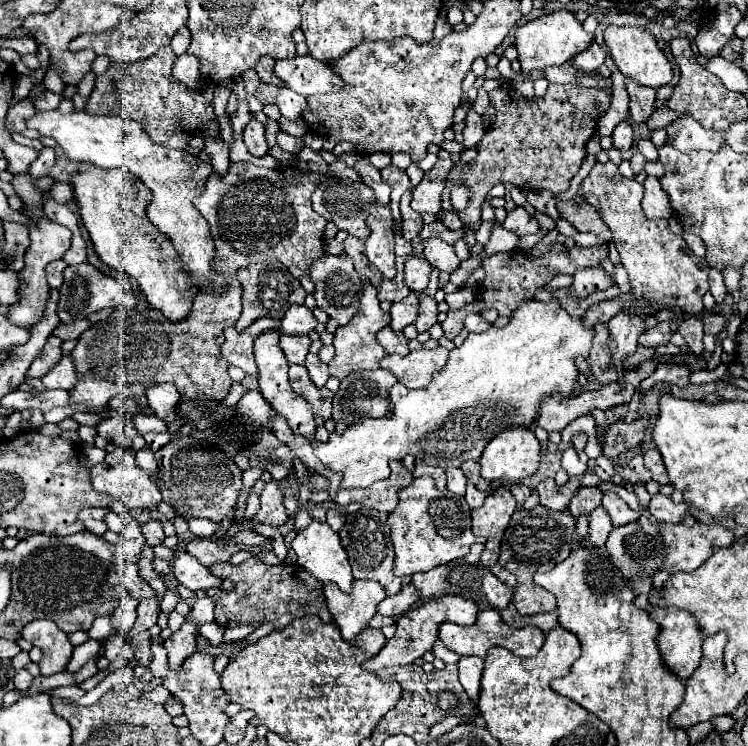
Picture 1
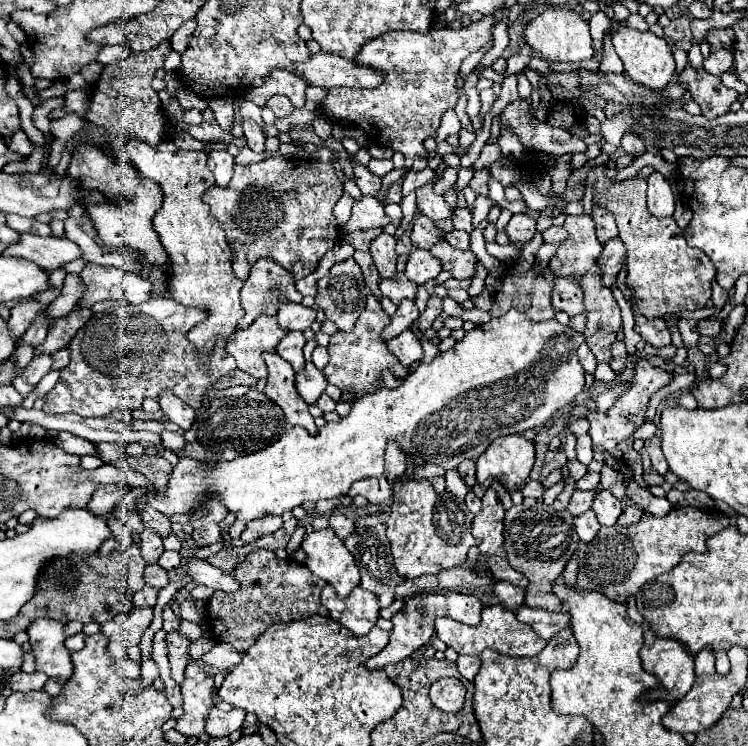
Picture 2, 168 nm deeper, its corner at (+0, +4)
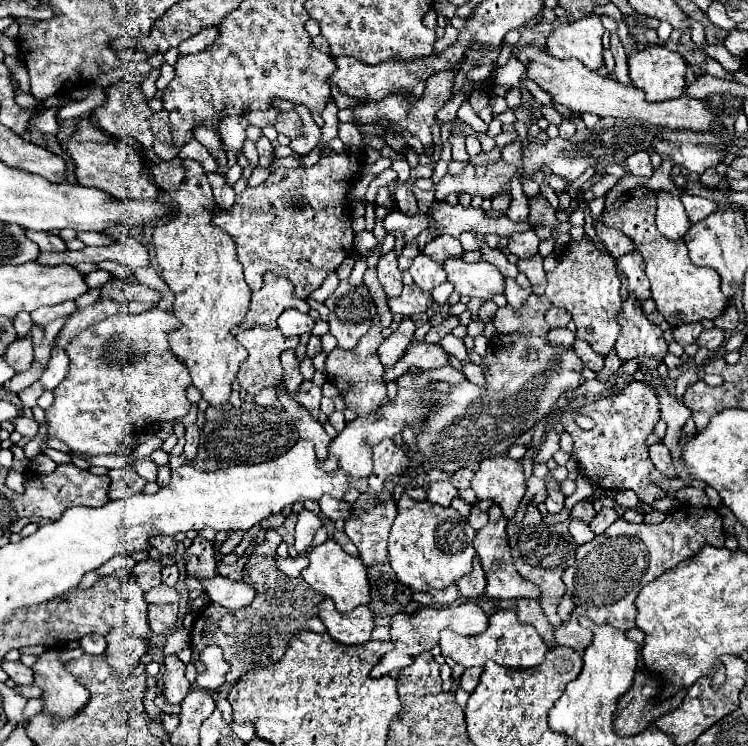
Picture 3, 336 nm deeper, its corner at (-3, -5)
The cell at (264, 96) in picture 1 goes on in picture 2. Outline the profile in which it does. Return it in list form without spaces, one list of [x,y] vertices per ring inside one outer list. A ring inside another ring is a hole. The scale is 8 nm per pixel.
[[[274,95],[274,97],[270,97],[270,99],[268,99],[268,103],[266,103],[266,107],[270,107],[278,119],[288,117],[288,115],[294,111],[294,107],[292,107],[290,99],[288,99],[288,97],[284,97],[284,95]]]

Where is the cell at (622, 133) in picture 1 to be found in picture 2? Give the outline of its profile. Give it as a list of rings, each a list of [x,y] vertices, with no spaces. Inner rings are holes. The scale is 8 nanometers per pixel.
[[[624,135],[622,137],[622,149],[634,157],[640,157],[642,153],[646,153],[646,145],[636,135]]]

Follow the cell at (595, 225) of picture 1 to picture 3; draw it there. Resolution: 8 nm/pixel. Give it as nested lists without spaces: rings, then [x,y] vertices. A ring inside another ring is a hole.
[[[597,222],[597,224],[595,224],[595,232],[597,232],[601,244],[607,248],[607,252],[609,252],[613,258],[619,258],[619,256],[635,250],[635,248],[633,248],[633,242],[631,242],[621,230],[615,230],[615,228],[605,226],[603,222]]]

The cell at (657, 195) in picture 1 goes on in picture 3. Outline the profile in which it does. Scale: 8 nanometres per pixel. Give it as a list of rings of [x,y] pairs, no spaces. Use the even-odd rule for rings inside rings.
[[[657,190],[657,228],[669,240],[679,240],[689,230],[691,222],[685,214],[683,202],[677,194]]]

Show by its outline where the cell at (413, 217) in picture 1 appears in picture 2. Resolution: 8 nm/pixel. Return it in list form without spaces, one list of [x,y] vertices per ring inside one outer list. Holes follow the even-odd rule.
[[[418,213],[418,219],[412,227],[412,243],[414,247],[420,247],[420,249],[430,249],[434,243],[442,241],[444,239],[444,233],[436,227],[436,223],[428,217],[424,217],[422,213]]]

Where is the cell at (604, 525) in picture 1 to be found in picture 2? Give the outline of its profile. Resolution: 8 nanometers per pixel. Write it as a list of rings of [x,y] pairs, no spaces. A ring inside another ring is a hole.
[[[586,511],[586,513],[578,515],[578,517],[574,517],[574,527],[576,527],[578,537],[580,537],[584,543],[590,543],[590,541],[596,537],[596,533],[598,533],[600,523],[596,521],[594,511]]]

